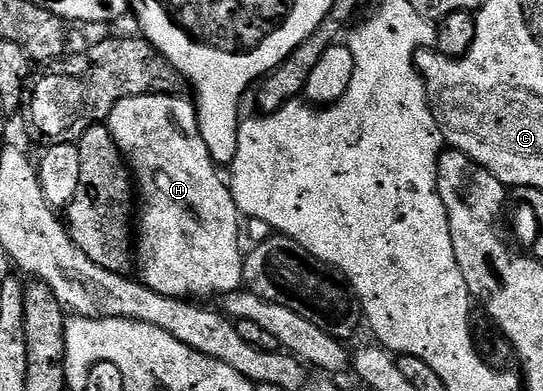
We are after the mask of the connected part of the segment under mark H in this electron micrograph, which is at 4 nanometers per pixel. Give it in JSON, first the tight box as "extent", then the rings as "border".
{"extent":[107,93,245,299],"border":[[[151,93],[150,95],[138,95],[130,99],[122,99],[110,111],[107,119],[108,130],[114,135],[114,139],[120,148],[120,154],[128,163],[129,170],[134,178],[135,188],[138,190],[138,232],[134,237],[134,261],[138,266],[139,280],[144,282],[146,287],[158,291],[158,295],[166,297],[179,297],[181,299],[202,299],[198,297],[217,297],[223,299],[230,293],[237,292],[244,285],[244,259],[245,254],[240,253],[240,235],[242,239],[242,214],[237,209],[232,198],[231,188],[220,178],[221,170],[215,161],[212,160],[210,151],[200,134],[200,124],[196,118],[197,108],[191,100],[183,101],[185,98],[180,95],[169,95],[166,93]]]}

